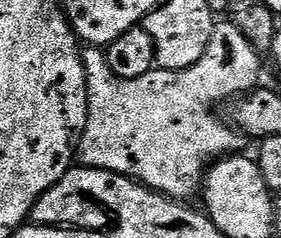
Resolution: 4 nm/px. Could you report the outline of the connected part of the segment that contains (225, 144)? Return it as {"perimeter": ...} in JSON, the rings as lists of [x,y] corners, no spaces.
{"perimeter":[[[231,22],[217,23],[214,34],[210,34],[206,54],[202,54],[194,66],[177,72],[153,70],[142,74],[142,78],[119,80],[110,70],[107,55],[99,47],[85,47],[82,59],[88,87],[88,125],[78,141],[78,160],[83,167],[130,176],[163,196],[184,202],[189,199],[187,196],[201,191],[201,180],[209,165],[239,149],[236,147],[241,137],[211,112],[219,100],[231,101],[253,91],[261,83],[261,53],[248,41],[246,34],[238,30],[238,26]]]}

